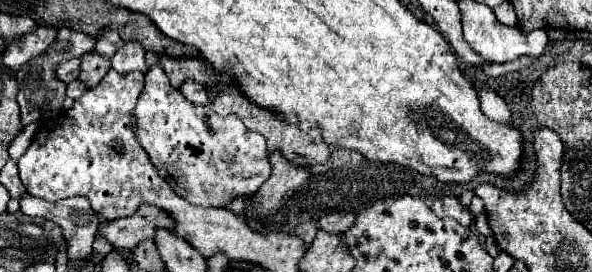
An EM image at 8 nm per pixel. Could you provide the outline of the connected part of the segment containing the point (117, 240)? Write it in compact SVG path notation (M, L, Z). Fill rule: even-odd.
M143 205L135 215L99 223L97 235L107 239L115 249L133 249L139 241L153 237L157 229L173 229L175 221L157 207Z

